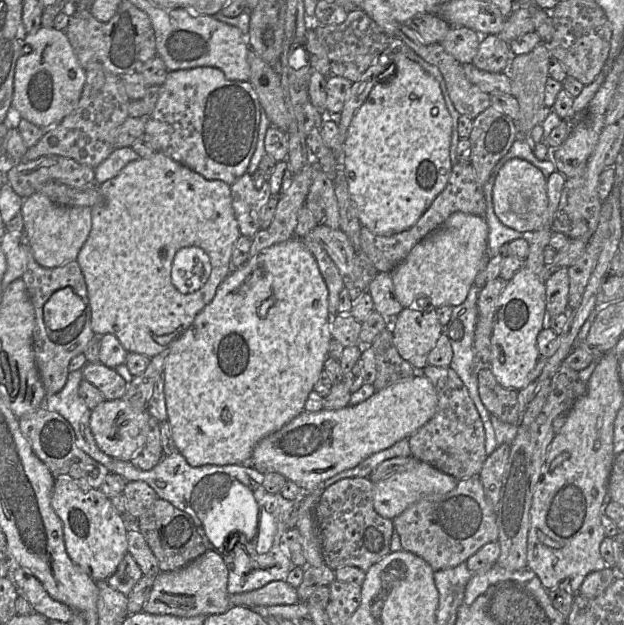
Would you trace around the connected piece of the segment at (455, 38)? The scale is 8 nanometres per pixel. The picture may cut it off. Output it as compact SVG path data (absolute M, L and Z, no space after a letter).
M451 27L440 43L444 50L451 54L458 62L472 63L482 36L470 28Z

